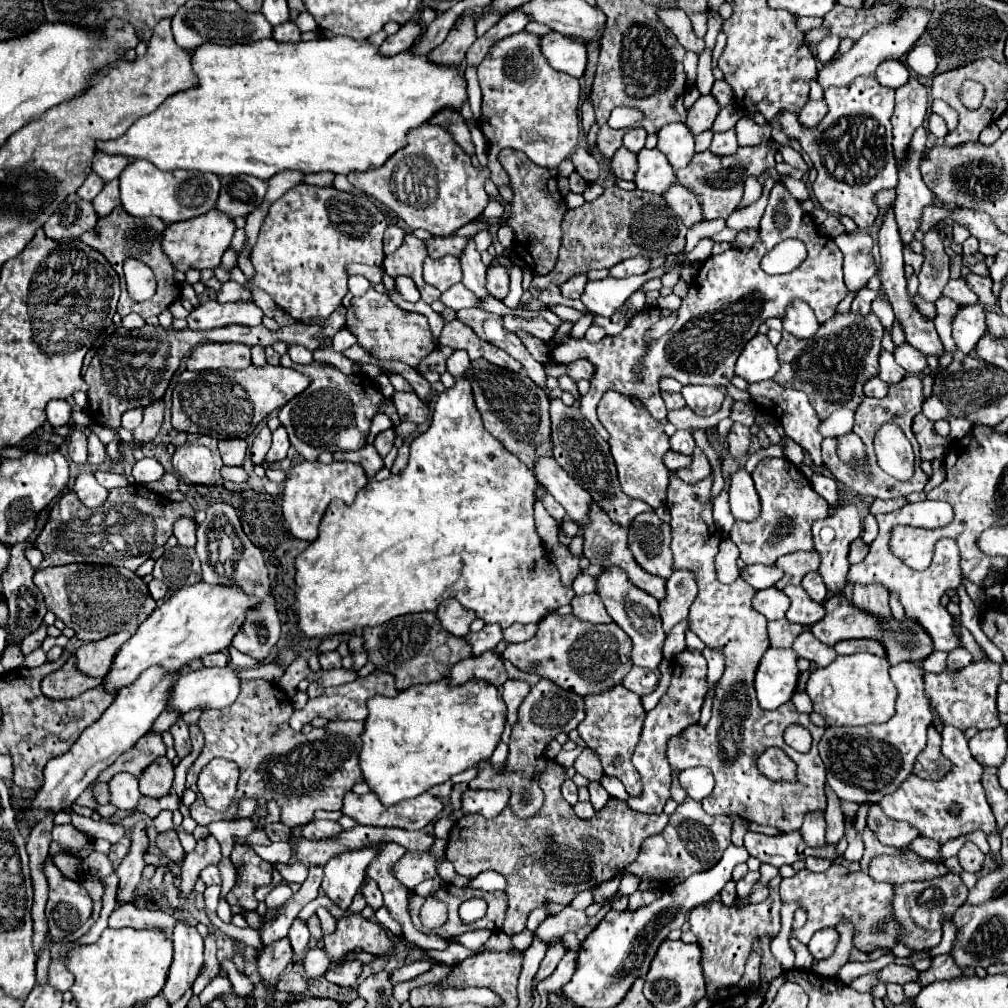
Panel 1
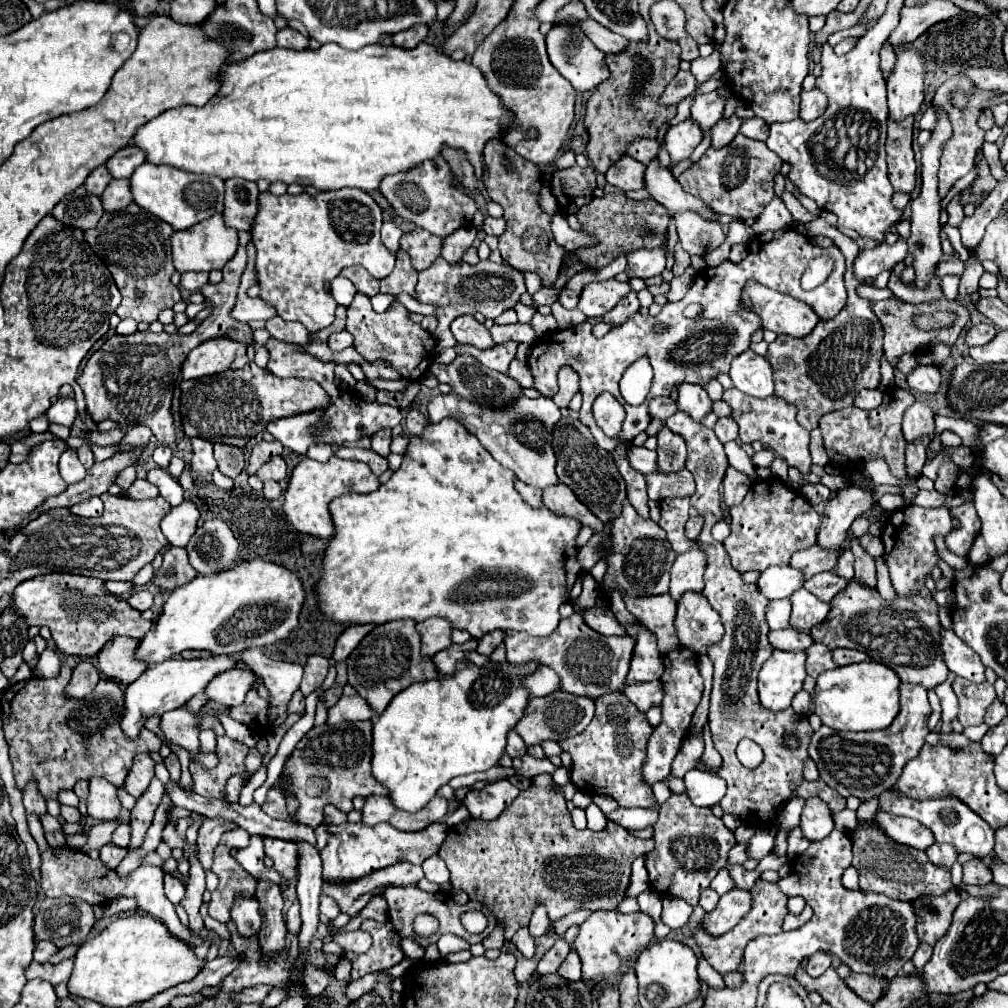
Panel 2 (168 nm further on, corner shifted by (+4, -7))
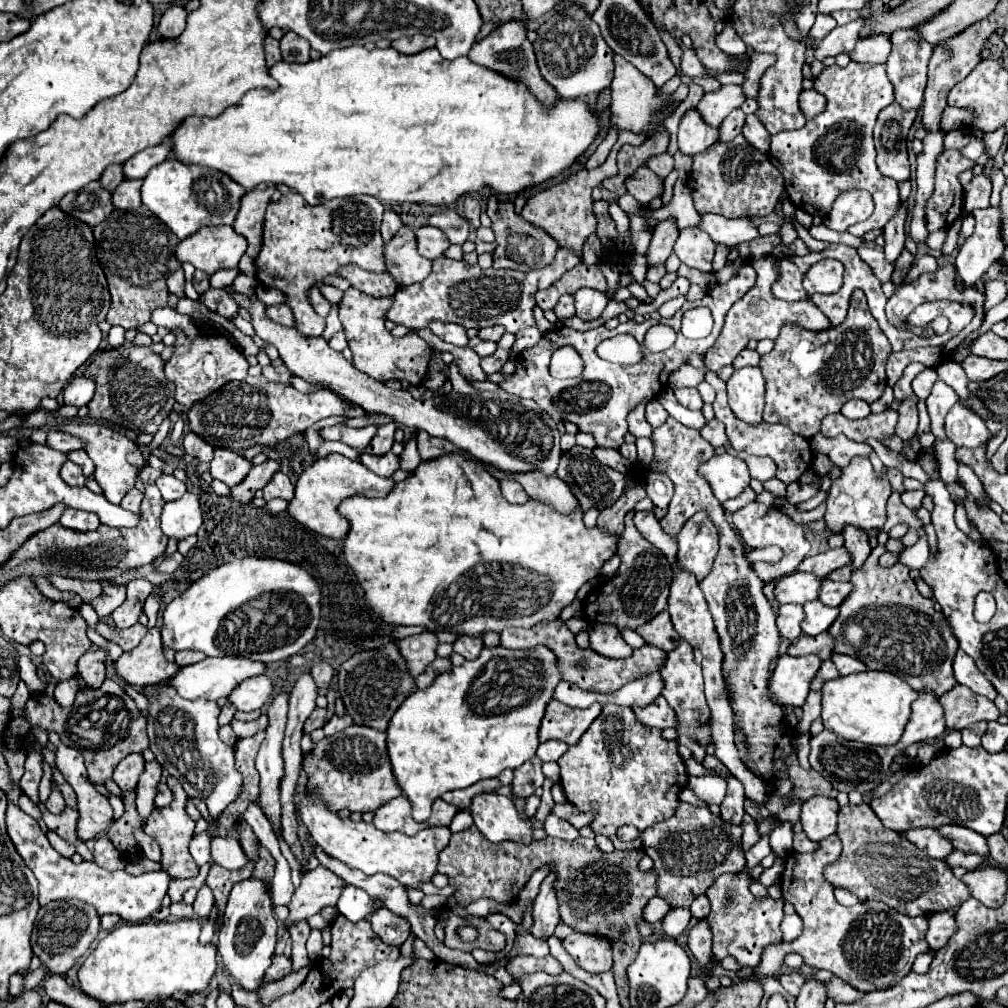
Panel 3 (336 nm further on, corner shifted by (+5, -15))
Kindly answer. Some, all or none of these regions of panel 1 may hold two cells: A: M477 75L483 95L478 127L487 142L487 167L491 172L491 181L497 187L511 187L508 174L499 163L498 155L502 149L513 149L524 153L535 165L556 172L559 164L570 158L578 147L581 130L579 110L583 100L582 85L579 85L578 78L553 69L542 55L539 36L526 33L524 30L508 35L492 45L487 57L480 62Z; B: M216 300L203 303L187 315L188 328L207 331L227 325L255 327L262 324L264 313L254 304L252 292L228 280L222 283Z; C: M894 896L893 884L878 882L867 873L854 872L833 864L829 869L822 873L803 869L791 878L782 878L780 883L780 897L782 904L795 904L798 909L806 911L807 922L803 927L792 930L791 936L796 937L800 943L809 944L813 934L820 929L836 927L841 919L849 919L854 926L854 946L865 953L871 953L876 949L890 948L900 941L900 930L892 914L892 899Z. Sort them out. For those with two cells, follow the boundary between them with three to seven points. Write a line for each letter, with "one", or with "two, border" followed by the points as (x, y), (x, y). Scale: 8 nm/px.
A: one
B: two, border (216, 299), (222, 304), (227, 302), (243, 303), (247, 301), (253, 303)
C: one

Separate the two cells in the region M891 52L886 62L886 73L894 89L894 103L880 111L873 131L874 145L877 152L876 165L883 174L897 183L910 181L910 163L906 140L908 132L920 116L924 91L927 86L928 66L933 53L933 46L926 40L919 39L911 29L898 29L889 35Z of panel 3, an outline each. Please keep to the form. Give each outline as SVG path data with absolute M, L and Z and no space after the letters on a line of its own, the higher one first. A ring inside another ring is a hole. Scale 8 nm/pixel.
M898 29L889 35L891 52L886 62L886 73L894 89L894 103L898 107L909 111L920 111L923 105L924 91L927 86L928 66L933 53L933 46L926 40L919 39L911 29Z
M893 103L880 111L873 131L877 152L876 165L883 174L897 183L910 181L910 163L906 140L920 111L903 110Z

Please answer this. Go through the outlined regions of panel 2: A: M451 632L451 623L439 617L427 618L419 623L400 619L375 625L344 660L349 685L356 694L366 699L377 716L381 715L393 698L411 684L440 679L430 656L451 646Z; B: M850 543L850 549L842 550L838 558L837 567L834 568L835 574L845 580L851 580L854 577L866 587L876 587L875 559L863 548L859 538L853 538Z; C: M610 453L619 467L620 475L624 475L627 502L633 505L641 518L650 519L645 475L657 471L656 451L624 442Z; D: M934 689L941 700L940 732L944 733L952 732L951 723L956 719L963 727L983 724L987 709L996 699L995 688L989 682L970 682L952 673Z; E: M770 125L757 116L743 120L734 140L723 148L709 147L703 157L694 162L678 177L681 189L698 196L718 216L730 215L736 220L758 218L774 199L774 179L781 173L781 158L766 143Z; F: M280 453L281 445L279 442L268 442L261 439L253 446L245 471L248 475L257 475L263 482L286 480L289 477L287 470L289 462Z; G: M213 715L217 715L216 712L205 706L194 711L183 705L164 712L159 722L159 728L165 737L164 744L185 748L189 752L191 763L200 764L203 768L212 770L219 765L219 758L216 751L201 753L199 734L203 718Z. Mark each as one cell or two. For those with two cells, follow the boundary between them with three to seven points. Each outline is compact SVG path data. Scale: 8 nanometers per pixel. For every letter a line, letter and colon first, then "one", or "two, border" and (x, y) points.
A: two, border (416, 623), (414, 629), (420, 637), (419, 651), (429, 657)
B: two, border (850, 548), (853, 555), (854, 576)
C: two, border (632, 445), (625, 451), (625, 456), (628, 463), (644, 475)
D: two, border (956, 676), (951, 683), (958, 703), (956, 718)
E: two, border (740, 133), (752, 139), (765, 141)
F: two, border (280, 454), (271, 457), (256, 472), (257, 474)
G: one

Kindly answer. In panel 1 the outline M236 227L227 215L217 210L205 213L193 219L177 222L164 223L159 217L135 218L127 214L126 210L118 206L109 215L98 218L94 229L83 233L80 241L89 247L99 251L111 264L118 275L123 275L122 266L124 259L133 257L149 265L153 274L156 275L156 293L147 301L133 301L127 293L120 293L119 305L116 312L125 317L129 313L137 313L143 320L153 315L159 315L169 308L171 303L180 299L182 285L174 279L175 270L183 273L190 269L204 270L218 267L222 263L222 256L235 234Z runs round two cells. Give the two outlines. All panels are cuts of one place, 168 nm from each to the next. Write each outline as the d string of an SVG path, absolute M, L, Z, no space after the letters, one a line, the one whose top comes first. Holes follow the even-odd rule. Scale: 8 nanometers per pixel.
M118 206L115 207L109 215L98 218L94 229L86 231L83 233L83 236L80 237L80 241L85 243L85 245L102 253L103 257L107 259L118 275L124 274L122 266L124 259L128 259L128 257L143 261L143 263L149 265L153 274L156 275L156 293L154 293L151 299L137 302L133 301L127 293L120 293L121 299L119 299L119 305L117 305L116 312L119 313L121 317L125 317L125 315L129 315L129 313L137 313L145 320L147 317L159 315L162 311L169 308L171 303L180 299L179 294L182 285L174 279L173 274L176 269L173 268L171 260L166 257L166 253L162 251L161 246L161 236L166 227L167 223L164 223L159 217L131 217L131 214L127 214L126 210L123 210L122 207Z
M212 210L187 221L167 224L161 236L162 251L177 271L185 273L190 269L213 270L222 263L222 256L230 247L235 231L233 220L220 211Z

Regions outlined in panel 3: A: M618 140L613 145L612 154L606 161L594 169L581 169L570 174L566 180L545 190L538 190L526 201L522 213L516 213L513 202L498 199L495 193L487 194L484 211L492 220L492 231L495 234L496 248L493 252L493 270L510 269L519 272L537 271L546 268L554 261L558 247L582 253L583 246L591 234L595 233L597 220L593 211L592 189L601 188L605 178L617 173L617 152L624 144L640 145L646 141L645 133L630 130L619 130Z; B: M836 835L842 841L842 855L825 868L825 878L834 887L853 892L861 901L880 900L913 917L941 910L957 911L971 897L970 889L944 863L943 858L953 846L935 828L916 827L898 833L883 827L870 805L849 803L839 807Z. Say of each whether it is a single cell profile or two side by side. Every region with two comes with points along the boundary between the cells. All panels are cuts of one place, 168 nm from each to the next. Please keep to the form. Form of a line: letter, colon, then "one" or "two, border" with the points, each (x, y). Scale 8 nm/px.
A: two, border (520, 215), (544, 229), (559, 246)
B: two, border (900, 833), (903, 838), (907, 839), (916, 848), (923, 850), (931, 857), (942, 859)

